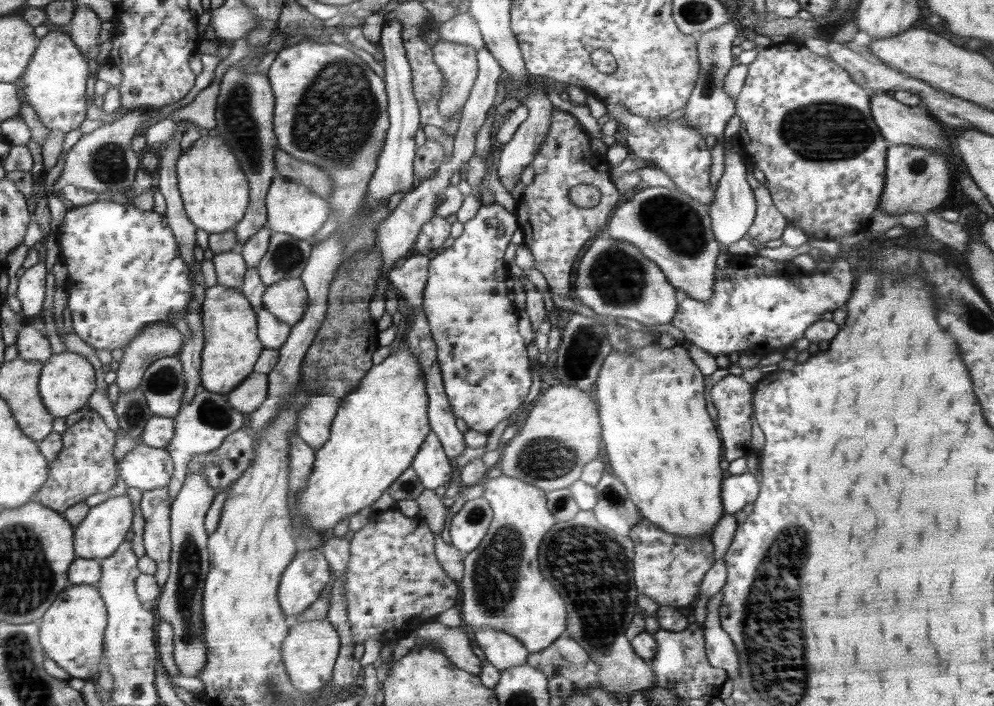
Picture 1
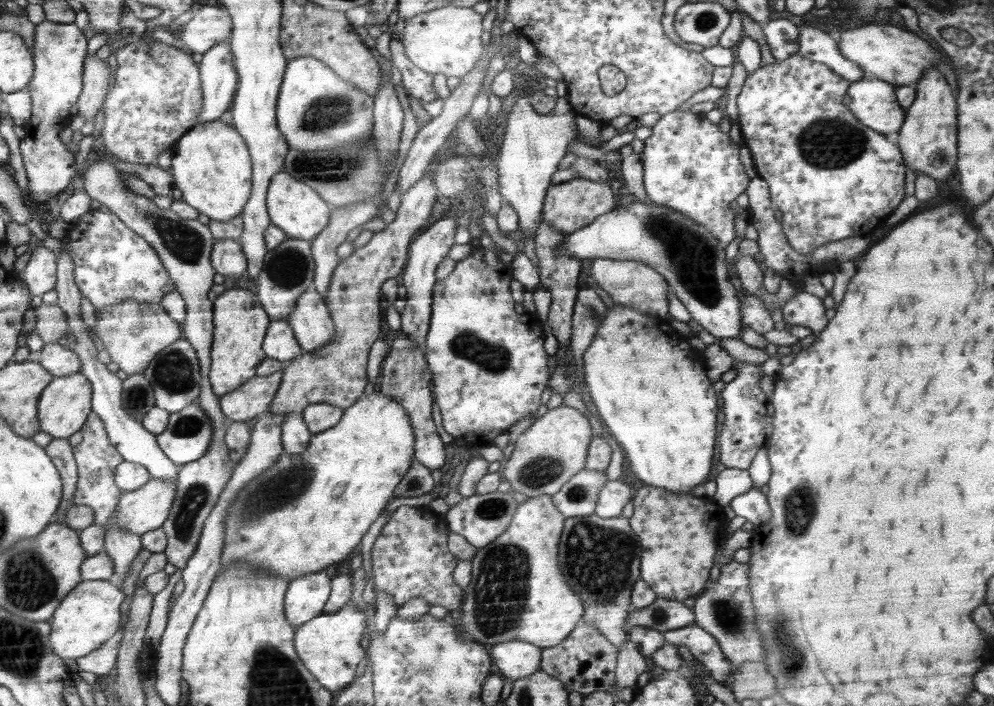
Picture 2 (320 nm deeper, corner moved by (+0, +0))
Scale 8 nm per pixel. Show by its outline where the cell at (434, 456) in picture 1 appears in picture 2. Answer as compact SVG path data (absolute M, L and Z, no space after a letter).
M404 333L394 338L390 352L381 362L382 379L379 387L382 394L396 400L398 404L410 412L409 420L414 420L414 432L418 432L418 462L434 470L444 464L446 460L446 448L438 432L435 422L432 422L435 397L432 394L433 374L430 372L426 353L420 350L413 340Z

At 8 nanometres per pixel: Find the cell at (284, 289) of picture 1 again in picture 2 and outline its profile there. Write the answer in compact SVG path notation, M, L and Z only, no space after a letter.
M314 289L299 296L297 308L291 312L287 321L304 353L326 347L337 332L324 296Z

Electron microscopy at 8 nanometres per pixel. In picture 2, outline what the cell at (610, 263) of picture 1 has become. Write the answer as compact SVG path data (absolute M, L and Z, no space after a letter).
M594 259L591 263L591 273L602 290L610 294L615 303L638 309L651 317L664 318L668 314L668 285L666 279L657 271L642 261L620 259Z

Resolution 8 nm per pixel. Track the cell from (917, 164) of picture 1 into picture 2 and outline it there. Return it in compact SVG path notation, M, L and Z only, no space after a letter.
M936 68L926 72L915 86L916 100L906 109L905 122L894 137L910 170L930 175L938 183L946 182L957 163L957 102L945 76Z

